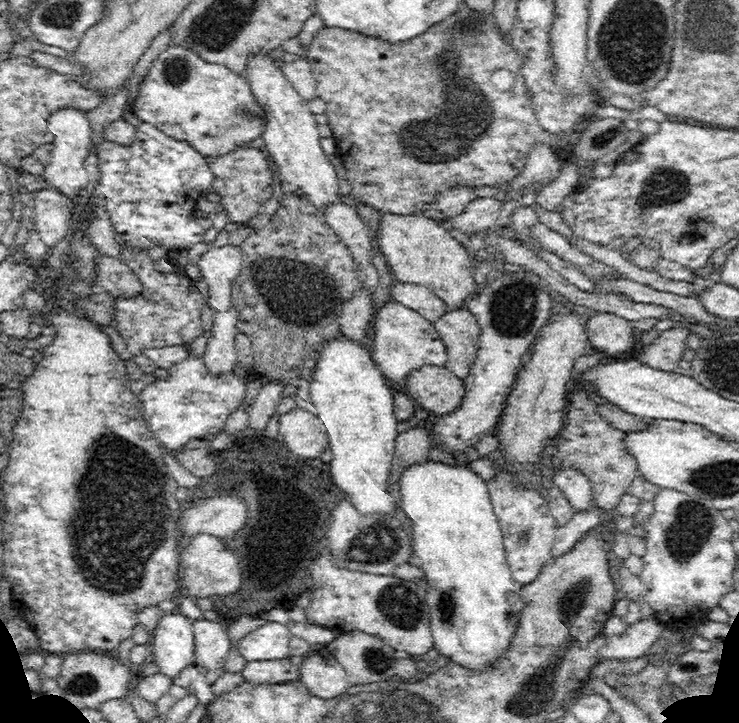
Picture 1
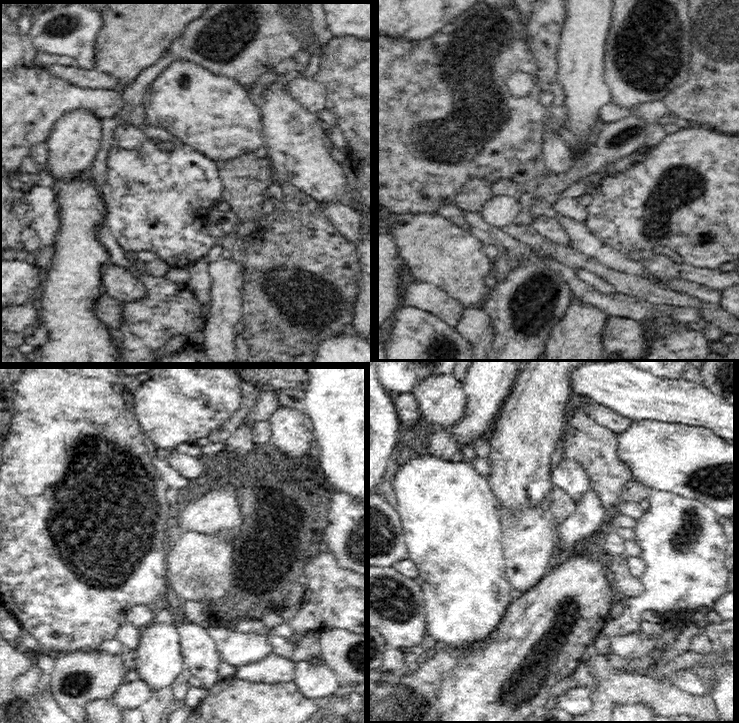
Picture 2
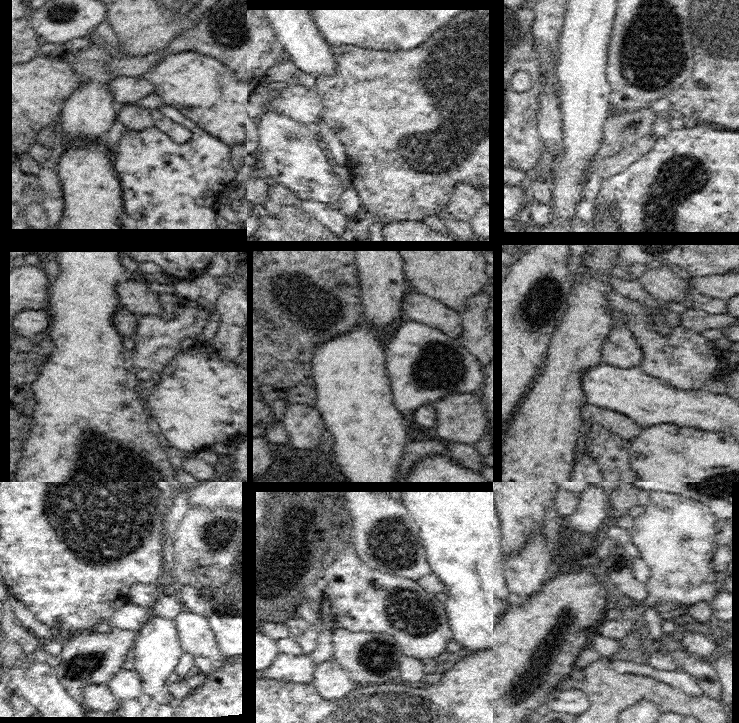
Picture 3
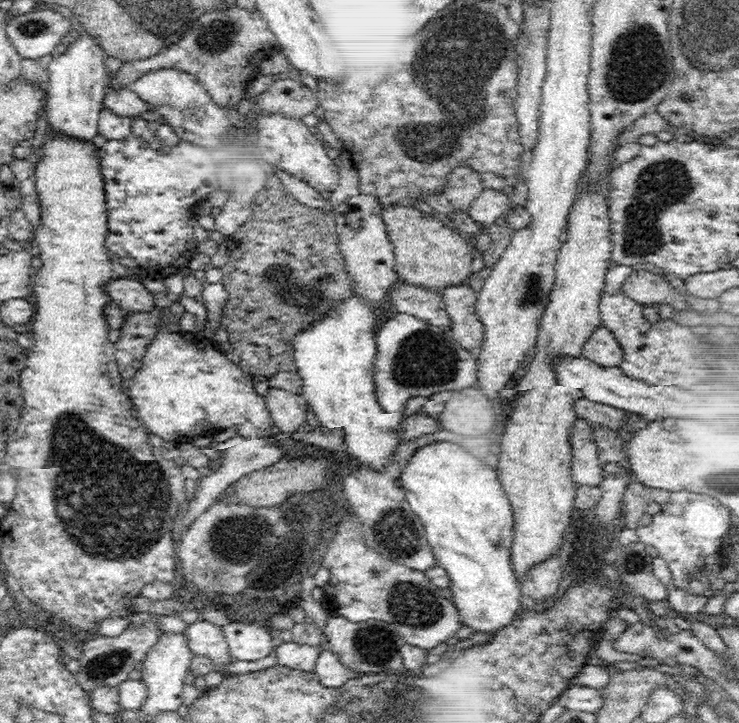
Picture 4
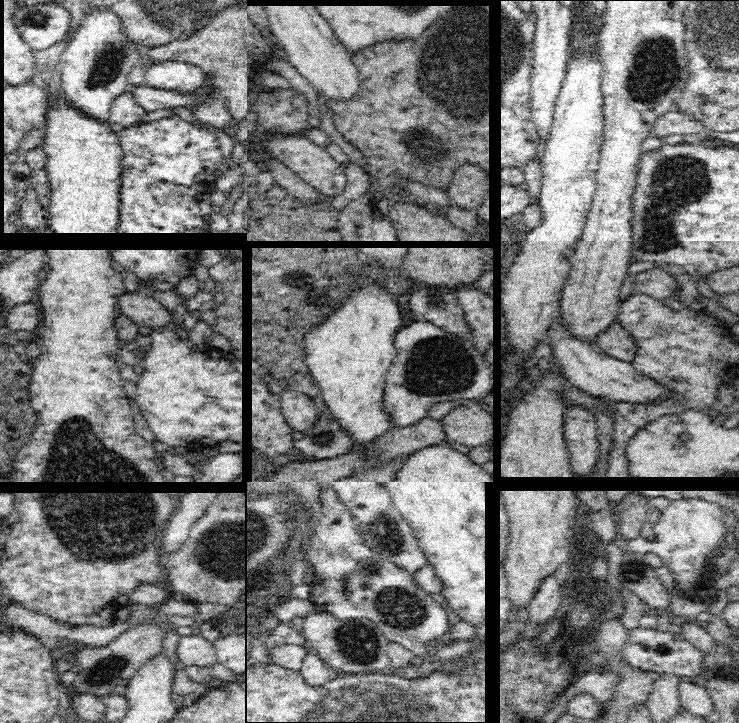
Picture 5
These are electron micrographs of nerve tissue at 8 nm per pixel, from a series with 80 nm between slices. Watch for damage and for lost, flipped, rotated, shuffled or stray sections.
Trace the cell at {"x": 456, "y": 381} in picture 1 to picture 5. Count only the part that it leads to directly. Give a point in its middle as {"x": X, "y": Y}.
{"x": 470, "y": 424}

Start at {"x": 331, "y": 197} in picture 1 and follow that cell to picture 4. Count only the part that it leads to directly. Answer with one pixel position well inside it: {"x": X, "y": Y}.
{"x": 287, "y": 144}

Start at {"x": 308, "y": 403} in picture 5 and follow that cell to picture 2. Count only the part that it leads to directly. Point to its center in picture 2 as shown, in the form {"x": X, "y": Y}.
{"x": 291, "y": 429}

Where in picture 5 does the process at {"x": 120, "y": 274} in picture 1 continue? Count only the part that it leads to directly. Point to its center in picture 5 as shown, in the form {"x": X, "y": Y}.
{"x": 147, "y": 311}

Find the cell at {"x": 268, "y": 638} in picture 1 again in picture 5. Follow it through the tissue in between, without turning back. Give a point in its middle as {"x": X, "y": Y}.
{"x": 237, "y": 654}

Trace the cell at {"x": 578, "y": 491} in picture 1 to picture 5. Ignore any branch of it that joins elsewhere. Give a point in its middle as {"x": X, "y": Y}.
{"x": 581, "y": 425}

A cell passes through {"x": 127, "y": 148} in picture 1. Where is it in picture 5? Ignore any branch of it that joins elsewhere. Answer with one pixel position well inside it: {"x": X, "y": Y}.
{"x": 168, "y": 165}

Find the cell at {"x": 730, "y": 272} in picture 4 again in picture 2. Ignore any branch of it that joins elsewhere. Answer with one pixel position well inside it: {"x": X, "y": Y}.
{"x": 714, "y": 279}

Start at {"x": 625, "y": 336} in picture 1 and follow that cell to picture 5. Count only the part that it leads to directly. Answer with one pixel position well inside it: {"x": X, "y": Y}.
{"x": 615, "y": 340}

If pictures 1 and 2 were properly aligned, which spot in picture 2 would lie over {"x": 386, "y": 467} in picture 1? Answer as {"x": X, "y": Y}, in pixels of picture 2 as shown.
{"x": 385, "y": 470}

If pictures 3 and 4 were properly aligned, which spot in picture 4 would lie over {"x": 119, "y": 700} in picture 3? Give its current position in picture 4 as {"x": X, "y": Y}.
{"x": 132, "y": 706}

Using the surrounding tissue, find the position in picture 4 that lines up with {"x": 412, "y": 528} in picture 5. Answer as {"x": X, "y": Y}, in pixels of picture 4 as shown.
{"x": 429, "y": 529}

